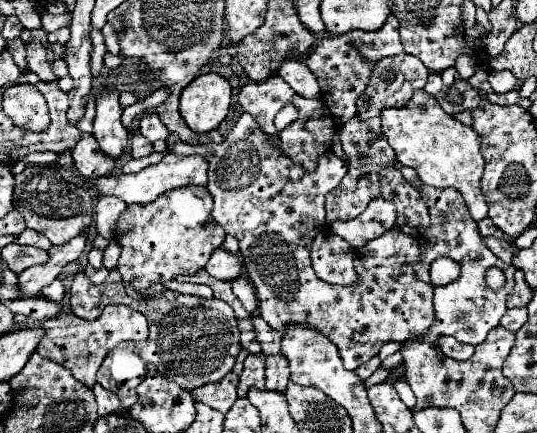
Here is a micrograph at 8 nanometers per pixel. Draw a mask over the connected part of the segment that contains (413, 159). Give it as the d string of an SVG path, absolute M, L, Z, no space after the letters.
M415 91L411 101L401 109L383 109L381 127L389 145L395 149L399 163L413 167L425 185L437 189L455 187L463 195L469 213L477 223L487 217L487 203L479 187L483 175L483 157L479 151L481 139L471 127L447 115L427 91Z

